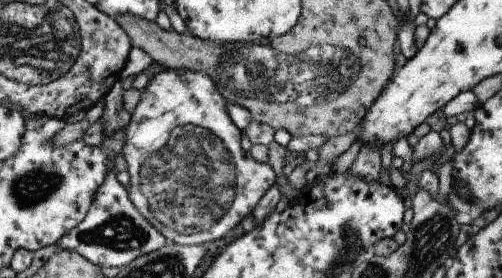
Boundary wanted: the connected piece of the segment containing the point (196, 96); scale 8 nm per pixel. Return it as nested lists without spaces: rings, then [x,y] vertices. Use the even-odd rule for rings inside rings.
[[[166,68],[143,87],[132,120],[125,127],[122,155],[130,177],[130,201],[167,240],[183,246],[217,243],[250,215],[277,180],[268,162],[256,161],[250,151],[240,146],[244,132],[234,125],[227,103],[208,73]]]

